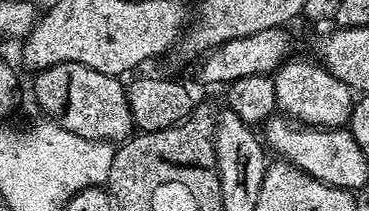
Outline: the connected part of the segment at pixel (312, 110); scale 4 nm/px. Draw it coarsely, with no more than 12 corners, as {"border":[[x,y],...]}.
{"border":[[322,62],[274,72],[277,108],[315,129],[343,127],[353,92]]}

